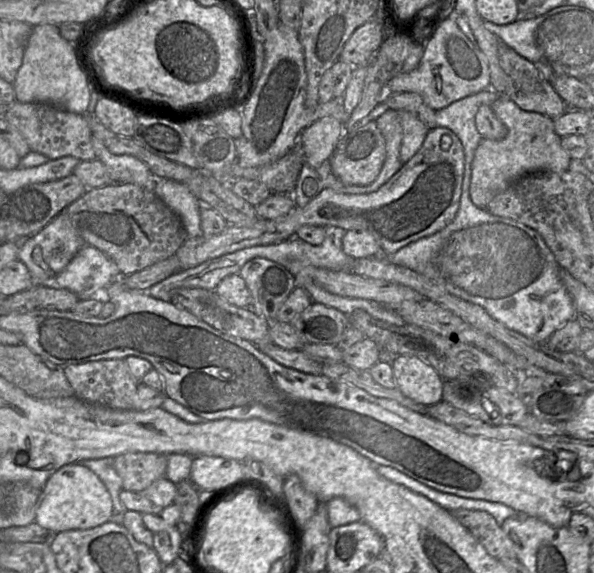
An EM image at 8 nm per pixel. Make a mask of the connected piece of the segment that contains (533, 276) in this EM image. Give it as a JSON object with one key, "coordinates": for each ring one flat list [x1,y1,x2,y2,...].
{"coordinates":[[487,88,436,111,437,126,452,130,464,148,465,166,457,214,441,231,412,242,393,254,386,255,381,251,378,255,386,257,393,264,404,266,428,277,455,296,483,307,493,319,507,328,534,342,545,342,556,330,575,317,572,298,560,278,561,267,538,232,520,222,495,216,486,209,480,209,470,198,472,161,475,150,483,139,476,128,475,116,480,106,491,106,499,96,498,92]]}

